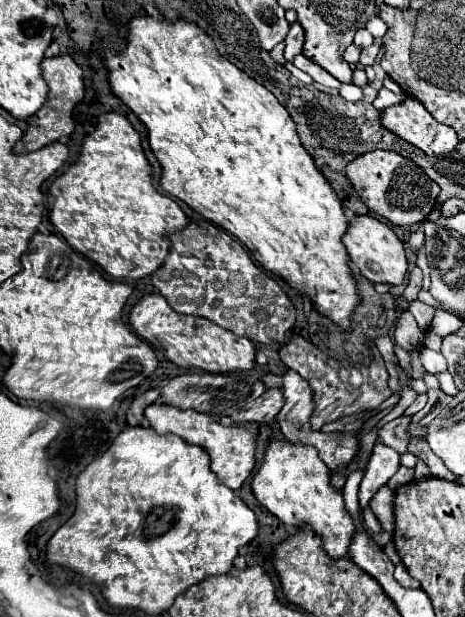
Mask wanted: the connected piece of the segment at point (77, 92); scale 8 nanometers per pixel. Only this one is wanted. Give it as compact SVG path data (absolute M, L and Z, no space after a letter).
M68 55L42 59L42 77L44 77L50 91L48 91L48 99L42 105L42 109L36 115L32 115L28 121L28 123L32 123L32 151L38 151L50 143L56 143L58 139L62 139L74 131L72 109L84 97L82 69Z

